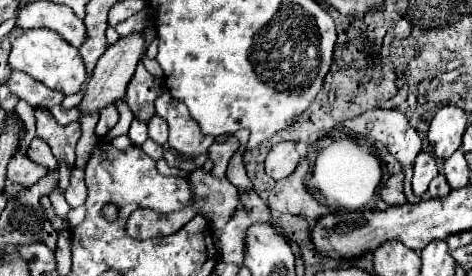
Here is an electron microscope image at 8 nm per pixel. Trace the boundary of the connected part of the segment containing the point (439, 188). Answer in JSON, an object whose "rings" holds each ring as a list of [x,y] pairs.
{"rings":[[[439,173],[439,175],[431,181],[431,185],[429,185],[429,189],[427,189],[427,197],[431,197],[431,199],[441,199],[441,197],[447,197],[449,193],[451,193],[451,187],[449,187],[445,175]]]}

